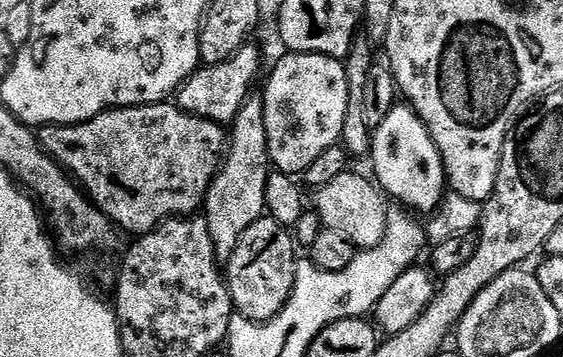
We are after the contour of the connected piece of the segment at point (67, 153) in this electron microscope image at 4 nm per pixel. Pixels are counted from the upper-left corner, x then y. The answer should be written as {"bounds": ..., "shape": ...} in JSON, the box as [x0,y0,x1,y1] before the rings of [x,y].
{"bounds":[37,103,225,235],"shape":[[[175,103],[162,105],[138,105],[132,109],[109,109],[93,119],[83,121],[79,125],[45,125],[38,130],[37,136],[43,150],[61,166],[82,188],[85,190],[91,202],[108,217],[112,226],[124,229],[130,235],[142,235],[150,229],[156,229],[162,225],[168,217],[185,217],[195,215],[202,210],[203,202],[207,199],[207,188],[211,186],[211,180],[215,177],[215,170],[220,164],[225,153],[225,129],[222,125],[208,121],[206,117],[194,117],[192,113],[186,113]]]}

